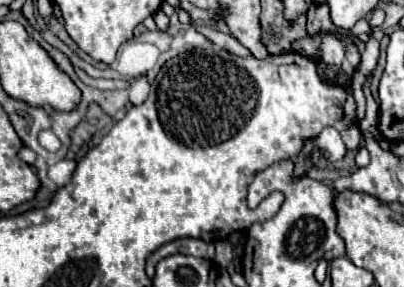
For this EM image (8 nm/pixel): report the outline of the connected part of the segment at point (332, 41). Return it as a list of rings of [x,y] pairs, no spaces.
[[[324,35],[320,59],[328,61],[328,63],[336,63],[336,65],[342,63],[342,59],[344,59],[344,45],[340,43],[340,39],[336,35]]]

